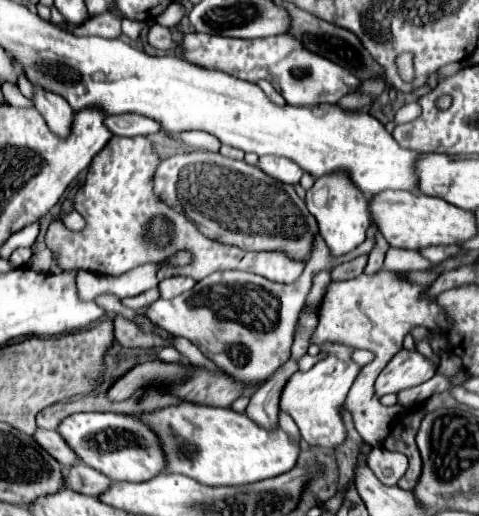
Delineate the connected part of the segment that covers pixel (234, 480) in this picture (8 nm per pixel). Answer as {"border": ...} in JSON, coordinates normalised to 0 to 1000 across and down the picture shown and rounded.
{"border":[[[384,779],[367,791],[342,791],[326,806],[292,806],[317,818],[342,845],[351,876],[351,915],[372,915],[434,942],[501,942],[551,926],[572,926],[614,907],[626,884],[626,860],[585,826],[576,837],[543,829],[526,810],[484,791],[451,791]]]}

